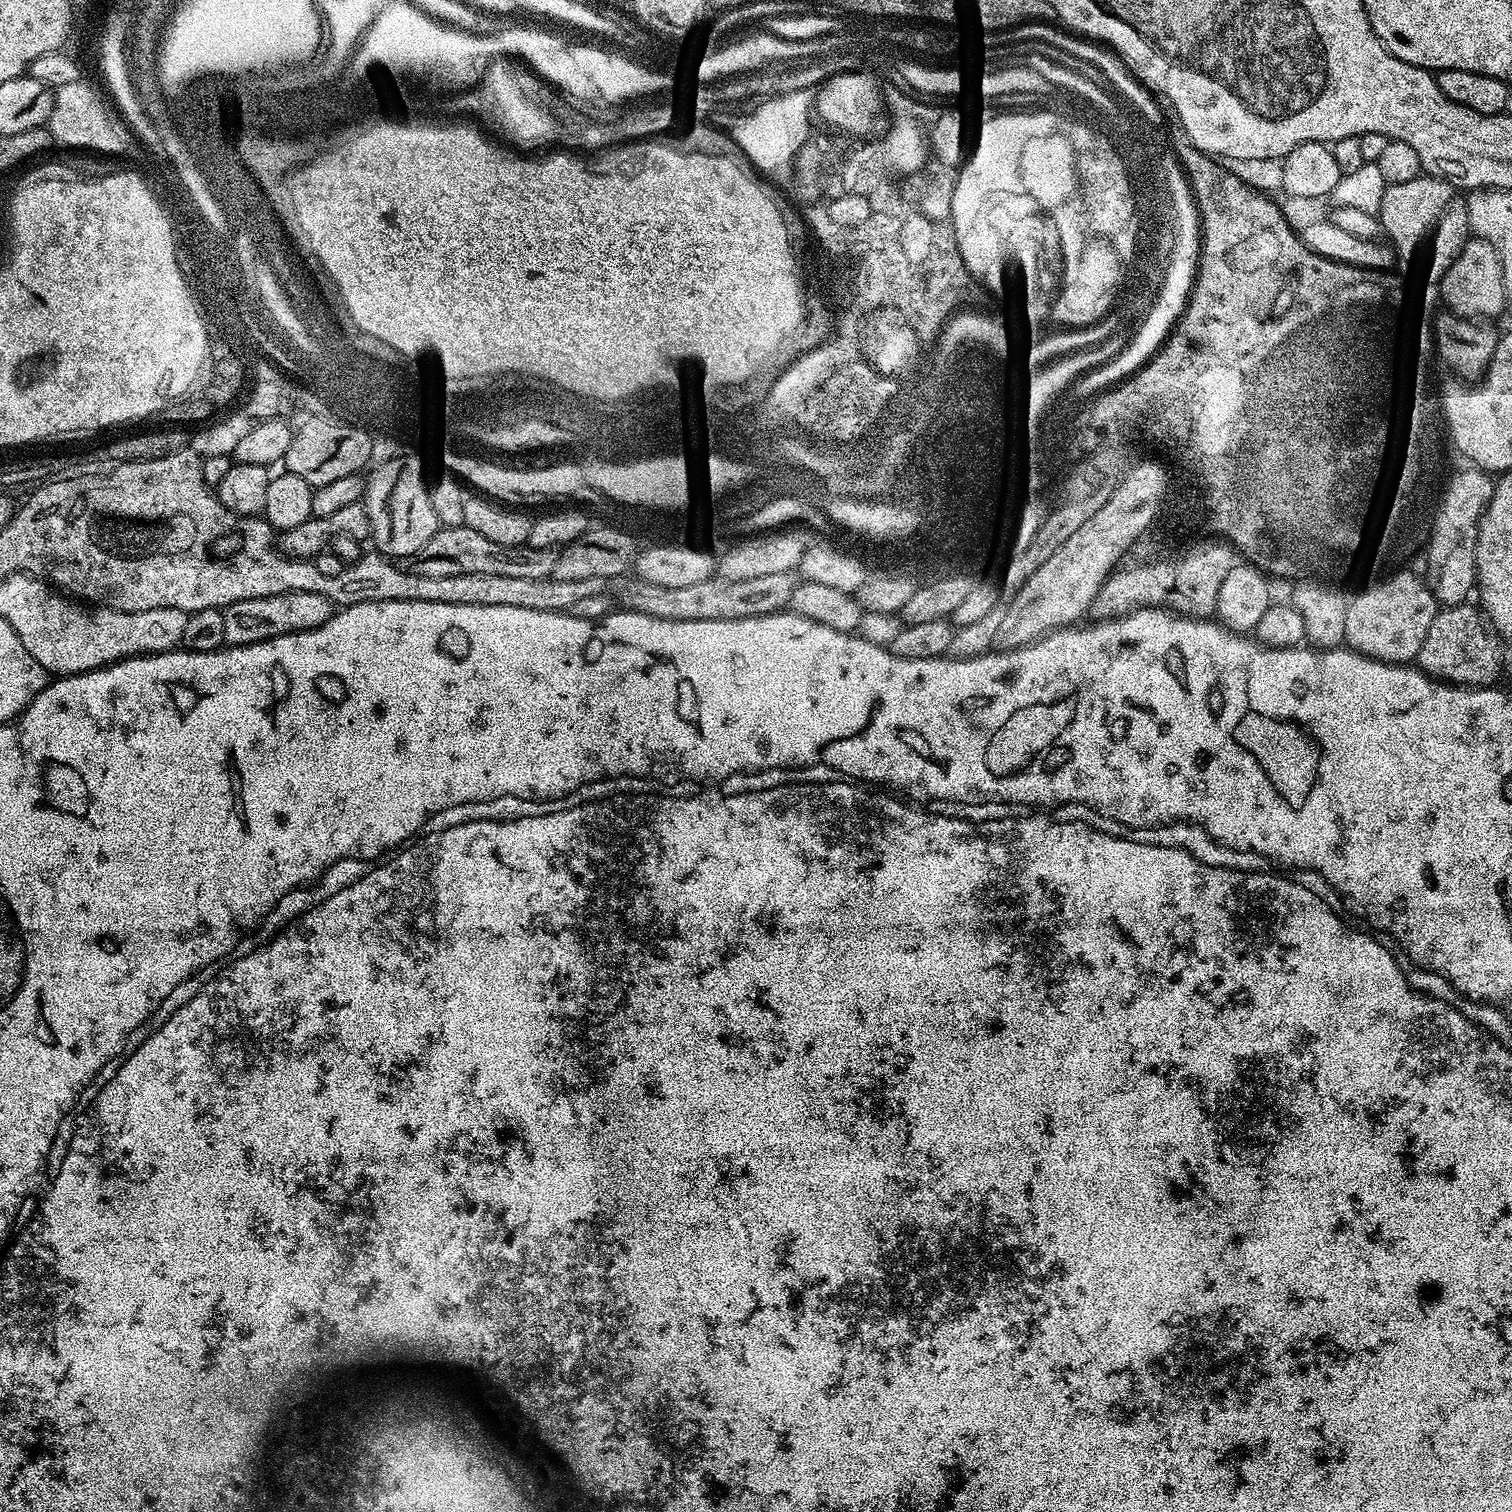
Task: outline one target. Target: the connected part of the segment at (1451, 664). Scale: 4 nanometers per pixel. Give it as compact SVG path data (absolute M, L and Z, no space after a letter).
M1465 602L1452 608L1441 607L1437 611L1415 663L1421 672L1434 680L1443 680L1446 684L1459 684L1465 688L1491 688L1500 676L1502 644L1490 631L1481 609L1471 608L1470 605Z

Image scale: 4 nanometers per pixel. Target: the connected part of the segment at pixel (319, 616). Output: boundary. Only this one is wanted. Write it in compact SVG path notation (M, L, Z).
M287 592L270 598L254 598L246 602L231 604L223 609L225 620L225 641L229 645L257 644L282 634L305 632L327 622L334 614L334 605L322 594L302 594Z

